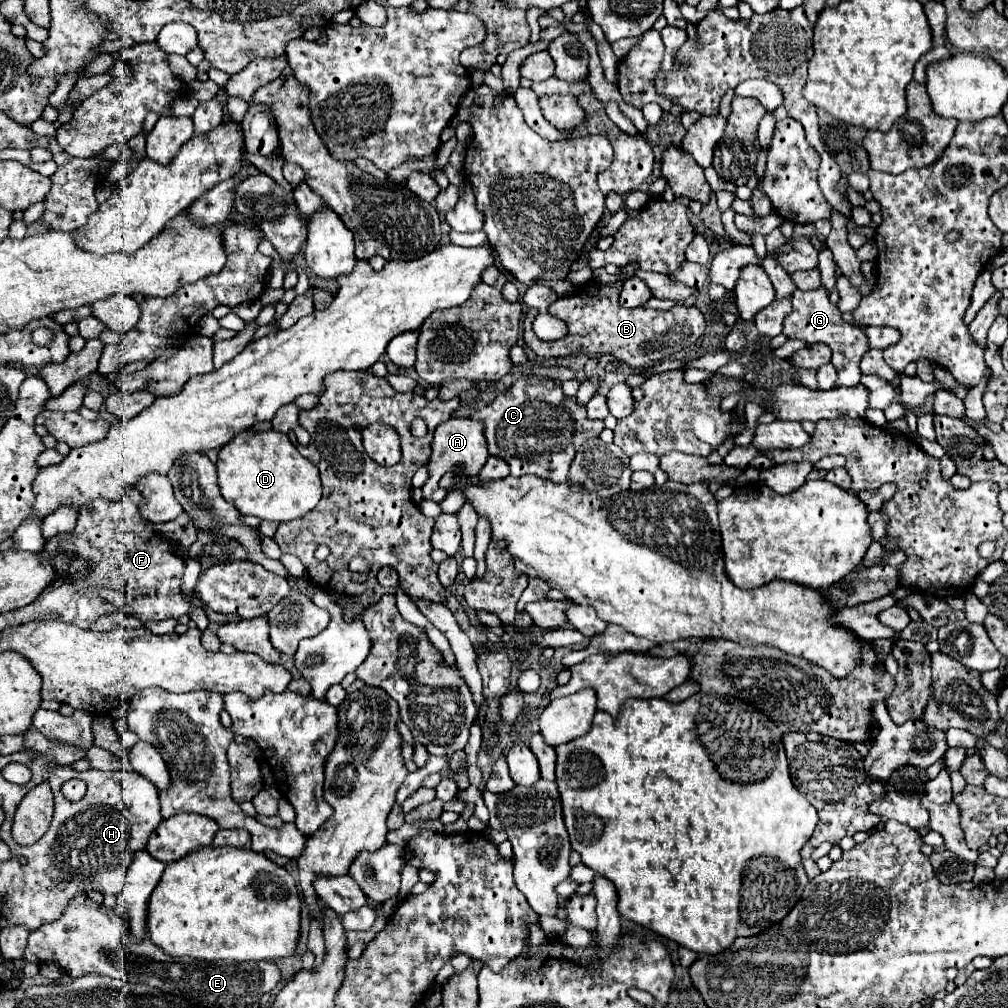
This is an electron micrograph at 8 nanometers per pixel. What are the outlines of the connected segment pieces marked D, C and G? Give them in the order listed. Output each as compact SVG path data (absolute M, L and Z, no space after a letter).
M242 431L232 437L216 461L218 487L222 497L242 515L254 515L262 521L292 521L316 507L322 495L318 467L302 457L286 433Z
M524 375L518 377L516 383L502 395L498 395L492 403L488 403L484 409L476 411L472 415L474 419L480 419L484 423L488 451L494 457L504 459L510 465L510 475L538 475L542 479L554 481L554 483L568 483L568 467L580 449L580 445L588 439L594 439L602 433L604 421L602 419L590 419L586 415L586 405L578 405L576 397L566 397L562 393L562 383L556 379L544 379L536 375Z
M820 287L814 291L796 291L792 295L794 311L784 319L784 335L804 339L806 343L826 343L832 349L832 365L838 369L836 385L856 385L860 383L860 359L870 349L864 331L856 325L844 323L840 309L830 301L830 293Z

